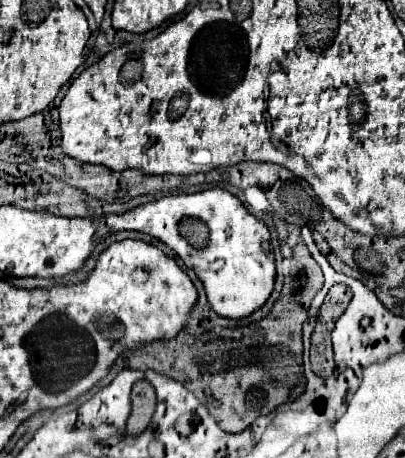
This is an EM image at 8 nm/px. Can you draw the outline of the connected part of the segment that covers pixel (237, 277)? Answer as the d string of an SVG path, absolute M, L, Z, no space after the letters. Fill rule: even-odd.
M213 188L197 194L165 196L157 202L137 206L127 214L131 218L129 230L139 230L159 238L171 250L175 250L181 260L183 256L187 256L187 266L193 268L195 274L201 278L207 300L219 316L239 320L251 316L255 310L265 306L267 298L273 292L277 276L275 254L269 242L271 232L263 220L249 214L249 210L237 196L223 188ZM199 220L209 228L209 240L203 248L195 248L191 244L191 248L183 252L183 240L189 240L189 236L185 236L181 228L183 224Z

